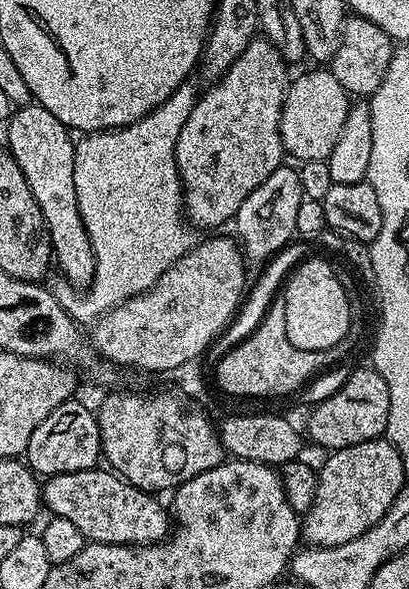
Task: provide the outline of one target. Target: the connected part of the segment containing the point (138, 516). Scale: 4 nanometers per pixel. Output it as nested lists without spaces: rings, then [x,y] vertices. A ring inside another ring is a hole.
[[[105,467],[71,471],[44,478],[41,499],[54,517],[75,523],[86,542],[112,545],[156,545],[171,532],[171,513],[156,501],[152,492],[135,487],[124,477]]]

